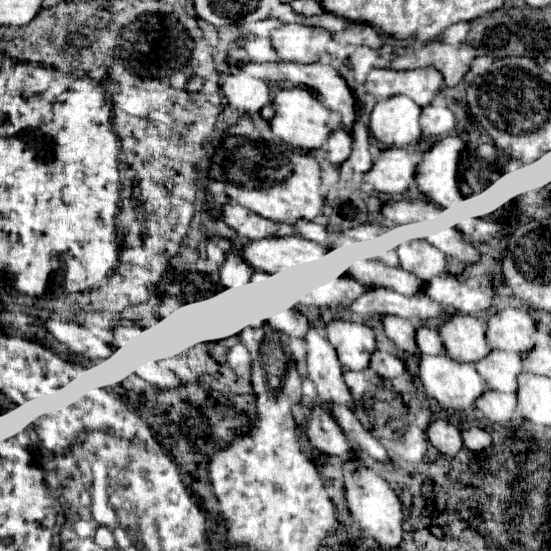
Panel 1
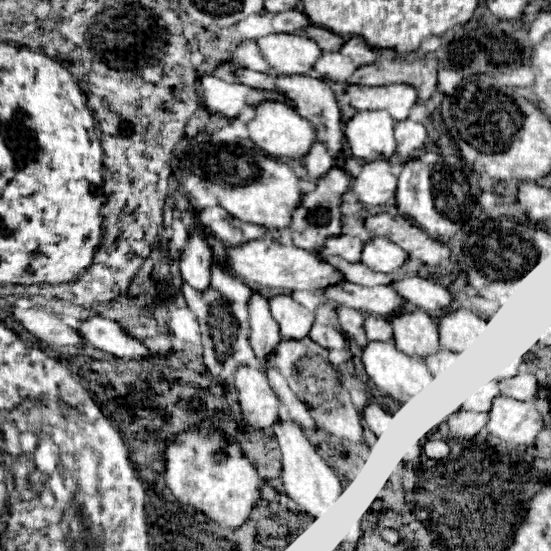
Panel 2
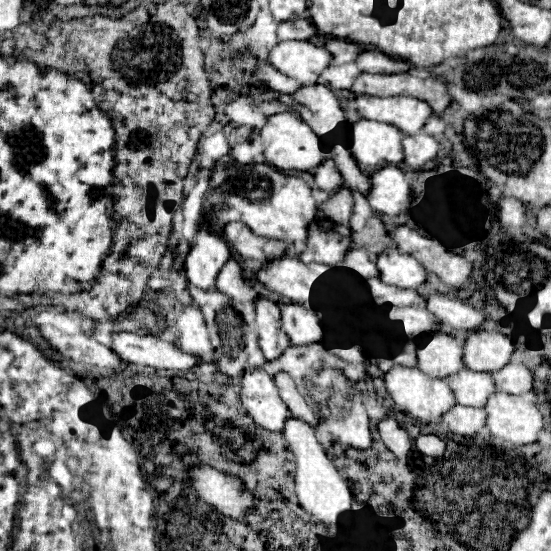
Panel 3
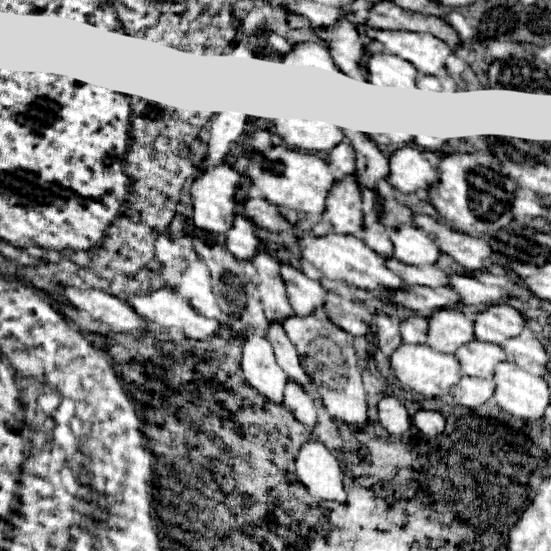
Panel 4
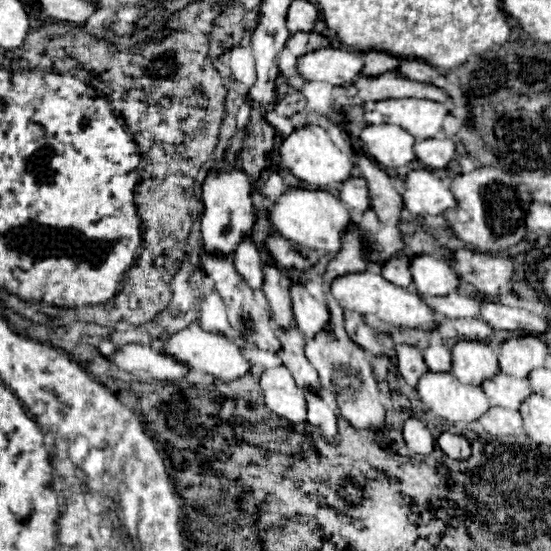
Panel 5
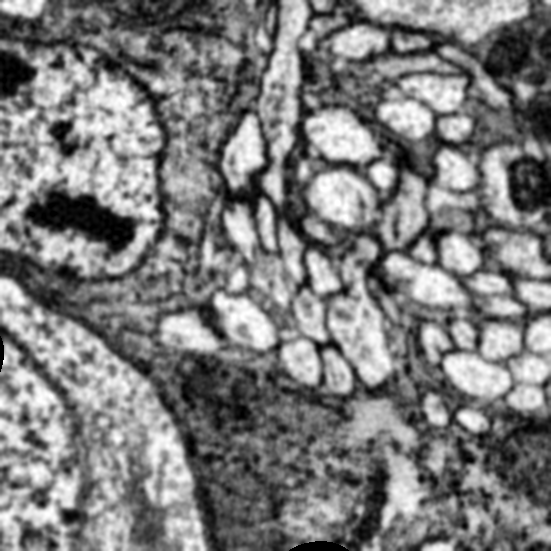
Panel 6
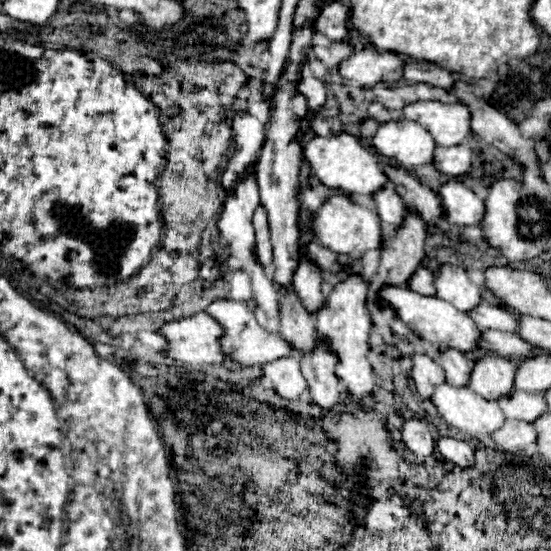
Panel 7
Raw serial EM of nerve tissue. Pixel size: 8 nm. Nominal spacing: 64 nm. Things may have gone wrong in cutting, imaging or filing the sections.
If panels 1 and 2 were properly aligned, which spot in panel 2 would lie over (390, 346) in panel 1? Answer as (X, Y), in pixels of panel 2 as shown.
(332, 325)

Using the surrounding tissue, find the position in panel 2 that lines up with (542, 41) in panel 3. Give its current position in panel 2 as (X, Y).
(514, 16)

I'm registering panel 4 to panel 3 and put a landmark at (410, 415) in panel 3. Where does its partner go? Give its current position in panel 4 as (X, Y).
(412, 390)

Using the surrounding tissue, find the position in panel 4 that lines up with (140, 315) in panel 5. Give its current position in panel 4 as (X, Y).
(124, 266)

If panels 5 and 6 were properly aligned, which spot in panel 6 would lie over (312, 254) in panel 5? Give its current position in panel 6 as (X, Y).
(333, 227)

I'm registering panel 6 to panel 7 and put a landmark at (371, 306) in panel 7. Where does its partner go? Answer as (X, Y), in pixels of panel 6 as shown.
(379, 281)

